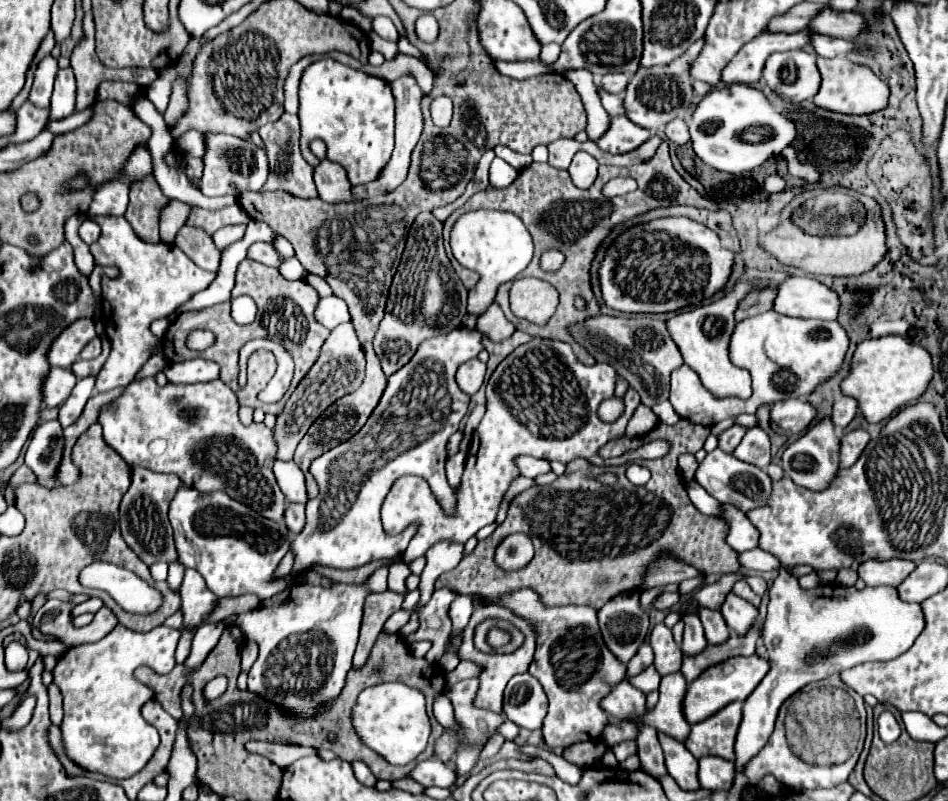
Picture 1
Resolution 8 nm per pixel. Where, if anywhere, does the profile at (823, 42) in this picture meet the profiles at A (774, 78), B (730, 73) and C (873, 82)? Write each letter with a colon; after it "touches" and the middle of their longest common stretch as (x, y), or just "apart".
A: touches (813, 52)
B: touches (808, 40)
C: touches (833, 57)

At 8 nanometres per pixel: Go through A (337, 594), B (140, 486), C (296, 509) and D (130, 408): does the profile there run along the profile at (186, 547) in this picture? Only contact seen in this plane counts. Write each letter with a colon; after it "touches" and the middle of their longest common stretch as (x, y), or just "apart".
A: touches (277, 593)
B: touches (170, 524)
C: touches (287, 528)
D: touches (235, 500)

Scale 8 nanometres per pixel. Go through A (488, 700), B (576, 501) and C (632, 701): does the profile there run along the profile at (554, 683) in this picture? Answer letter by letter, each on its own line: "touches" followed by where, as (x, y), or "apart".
A: touches (528, 621)
B: touches (542, 602)
C: touches (605, 695)

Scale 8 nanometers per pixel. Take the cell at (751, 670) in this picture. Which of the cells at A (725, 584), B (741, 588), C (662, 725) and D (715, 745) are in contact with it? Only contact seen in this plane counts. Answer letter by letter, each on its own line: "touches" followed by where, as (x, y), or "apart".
A: apart
B: apart
C: touches (681, 706)
D: touches (716, 712)

